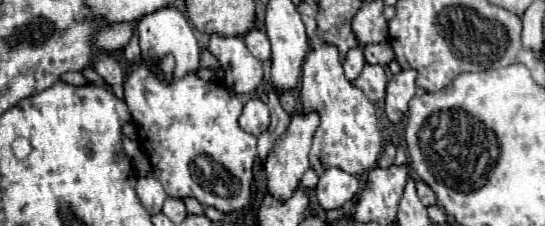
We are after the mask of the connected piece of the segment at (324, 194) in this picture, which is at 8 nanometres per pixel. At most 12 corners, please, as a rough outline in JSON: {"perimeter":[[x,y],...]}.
{"perimeter":[[328,167],[316,185],[322,209],[338,209],[360,191],[358,177]]}

